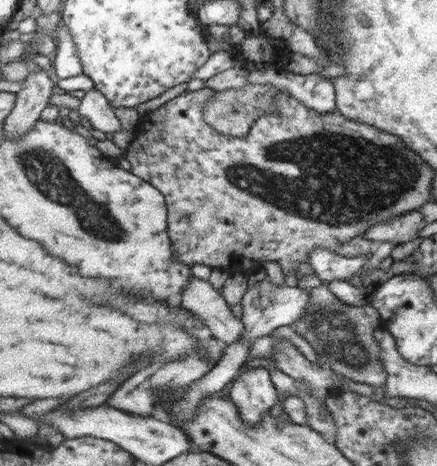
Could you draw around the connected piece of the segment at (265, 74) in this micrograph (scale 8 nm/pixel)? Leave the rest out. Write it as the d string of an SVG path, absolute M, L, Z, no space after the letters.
M269 68L250 71L247 83L275 86L286 90L305 106L321 114L336 110L336 86L334 80L321 74L301 75Z

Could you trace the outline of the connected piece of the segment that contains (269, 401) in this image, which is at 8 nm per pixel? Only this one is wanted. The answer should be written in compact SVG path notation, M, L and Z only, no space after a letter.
M254 367L237 377L229 396L241 418L252 425L258 425L280 401L279 392L265 367Z

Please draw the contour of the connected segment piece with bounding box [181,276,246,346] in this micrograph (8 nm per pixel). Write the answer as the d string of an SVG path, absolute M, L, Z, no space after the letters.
M191 279L183 291L183 308L199 317L209 328L209 335L224 342L227 346L243 339L244 322L233 314L221 291L209 280Z

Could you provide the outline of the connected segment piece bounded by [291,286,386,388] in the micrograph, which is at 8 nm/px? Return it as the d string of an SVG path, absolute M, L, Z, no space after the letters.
M319 286L308 290L311 294L311 305L304 308L304 317L292 324L292 330L304 338L317 354L325 358L329 368L344 378L363 382L373 388L383 385L386 370L383 370L378 357L379 345L371 337L374 328L380 326L378 313L368 302L358 308L343 304L328 287Z

